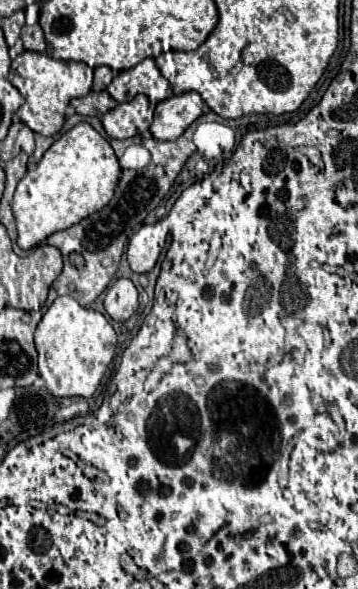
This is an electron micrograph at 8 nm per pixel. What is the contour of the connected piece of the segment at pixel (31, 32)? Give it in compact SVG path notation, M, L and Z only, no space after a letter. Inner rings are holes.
M25 25L21 29L21 41L27 51L45 53L45 37L43 37L43 29L39 25L31 25L31 27Z

